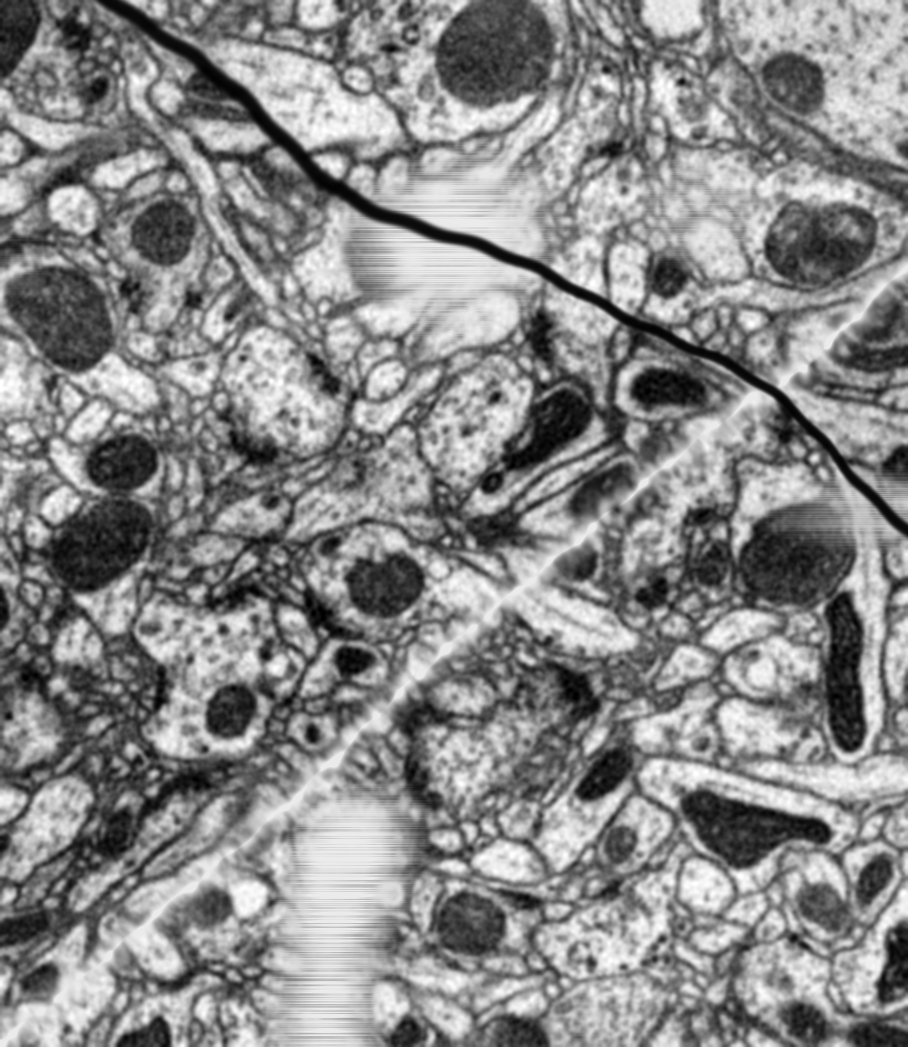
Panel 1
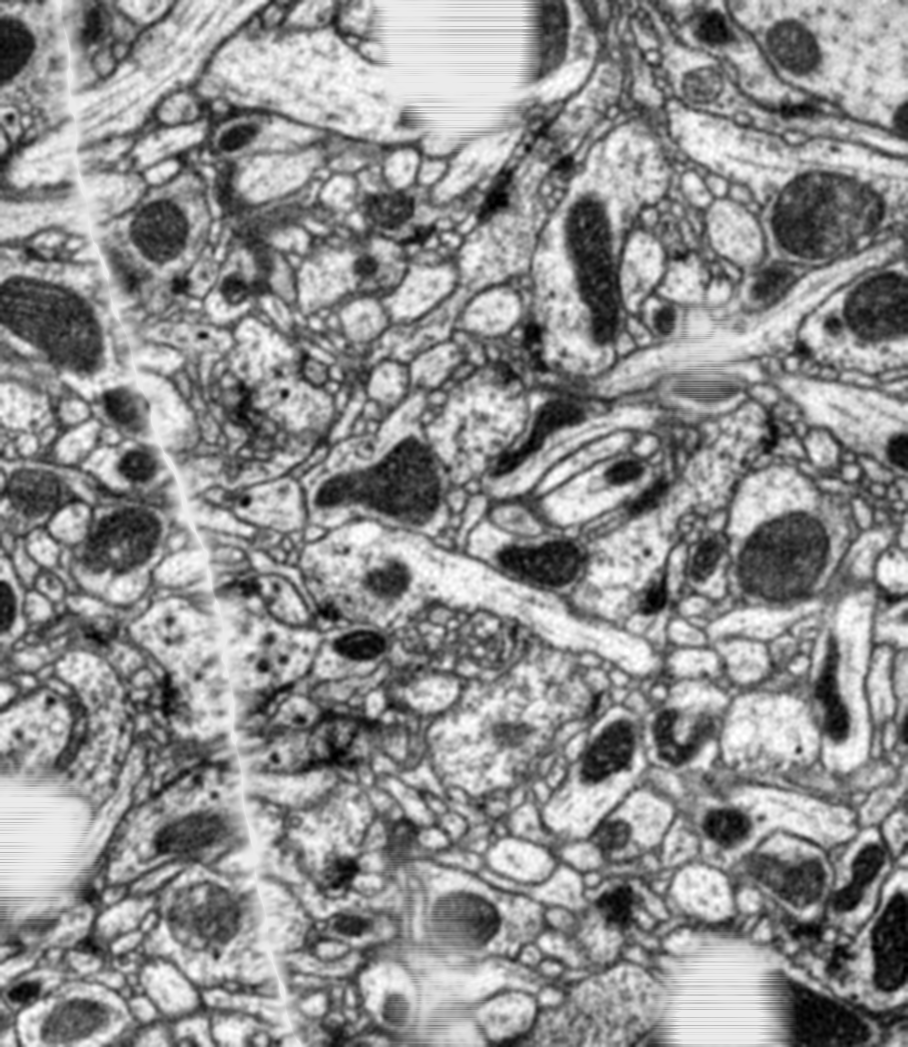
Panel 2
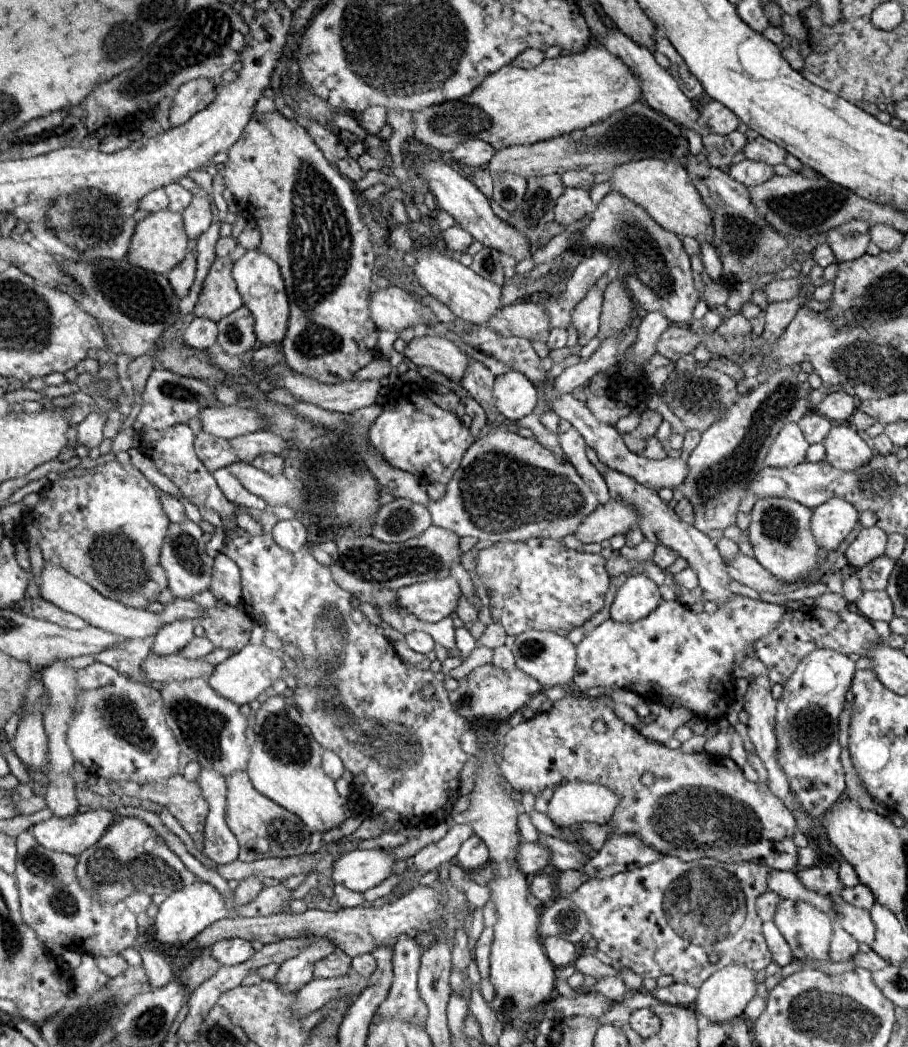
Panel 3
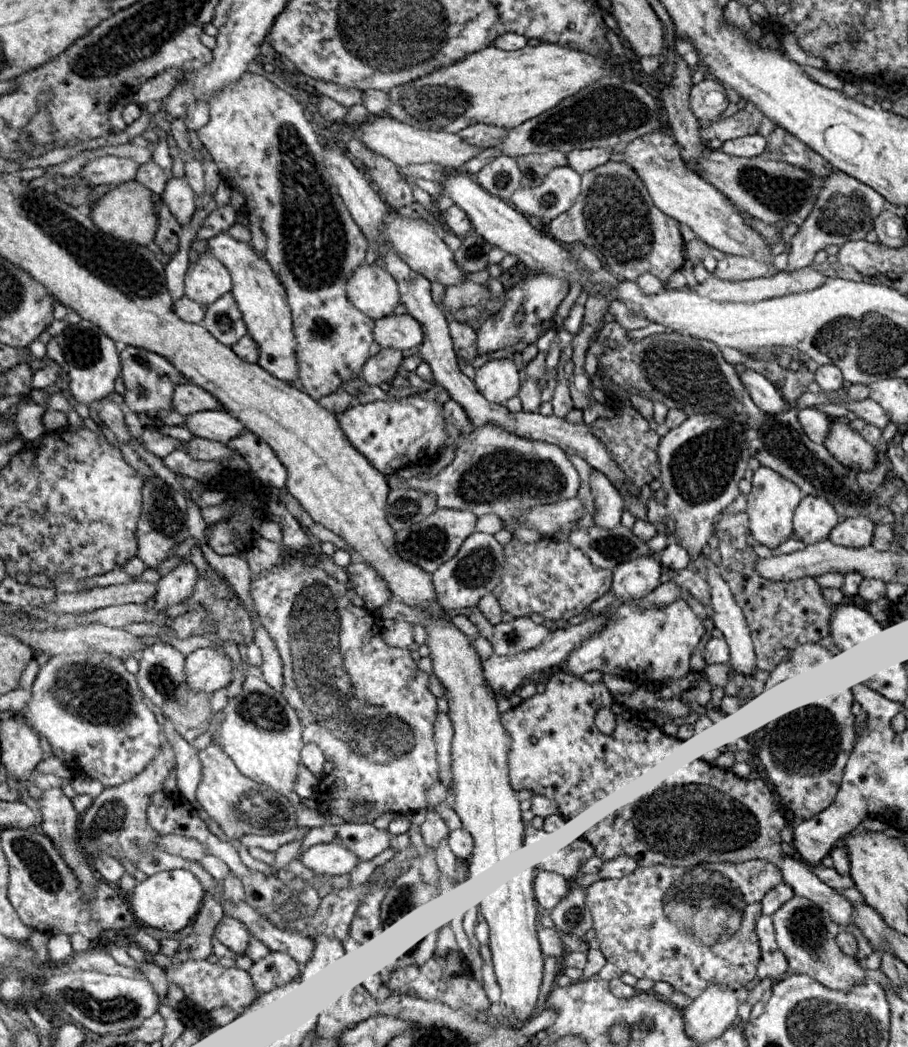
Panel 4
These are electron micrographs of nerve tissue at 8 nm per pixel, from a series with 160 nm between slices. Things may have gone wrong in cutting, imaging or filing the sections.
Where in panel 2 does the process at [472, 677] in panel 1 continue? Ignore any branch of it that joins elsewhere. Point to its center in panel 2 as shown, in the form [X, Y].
[430, 695]

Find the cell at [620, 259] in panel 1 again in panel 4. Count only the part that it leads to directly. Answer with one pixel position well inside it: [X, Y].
[256, 289]

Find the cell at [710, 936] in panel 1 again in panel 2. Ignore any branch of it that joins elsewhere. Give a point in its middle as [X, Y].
[683, 943]

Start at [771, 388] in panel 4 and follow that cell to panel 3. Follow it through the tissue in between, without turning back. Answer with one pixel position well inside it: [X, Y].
[788, 448]

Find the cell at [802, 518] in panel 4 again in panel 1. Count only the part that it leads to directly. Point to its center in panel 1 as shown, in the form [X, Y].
[62, 505]

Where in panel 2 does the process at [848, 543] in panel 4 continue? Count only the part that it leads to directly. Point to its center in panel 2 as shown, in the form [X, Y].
[44, 549]

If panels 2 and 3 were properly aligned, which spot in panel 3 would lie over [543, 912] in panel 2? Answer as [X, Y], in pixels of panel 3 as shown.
[362, 920]

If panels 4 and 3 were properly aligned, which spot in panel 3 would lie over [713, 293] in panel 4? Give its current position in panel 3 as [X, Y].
[725, 314]

